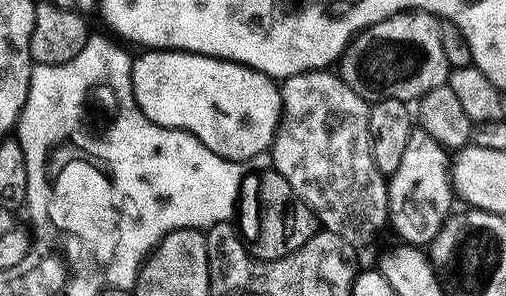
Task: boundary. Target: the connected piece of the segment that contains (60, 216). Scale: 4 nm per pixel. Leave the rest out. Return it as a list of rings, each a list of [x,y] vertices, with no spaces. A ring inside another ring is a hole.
[[[92,35],[87,41],[87,45],[73,58],[64,64],[41,64],[31,69],[31,85],[27,101],[23,111],[19,113],[19,123],[17,125],[17,139],[25,150],[25,162],[27,169],[36,174],[50,174],[52,182],[52,221],[60,233],[68,232],[68,237],[87,240],[85,250],[90,250],[95,258],[100,257],[99,244],[115,244],[115,258],[119,257],[119,240],[99,240],[99,236],[123,236],[123,252],[148,252],[162,242],[170,232],[175,232],[178,228],[198,228],[206,230],[214,224],[228,223],[236,215],[239,202],[239,187],[243,185],[245,175],[244,165],[237,160],[226,160],[213,150],[209,150],[201,143],[197,137],[190,132],[184,132],[182,128],[163,128],[159,124],[154,124],[137,106],[135,95],[133,94],[133,78],[131,77],[132,57],[127,56],[127,52],[114,39],[106,40],[103,36]]]

